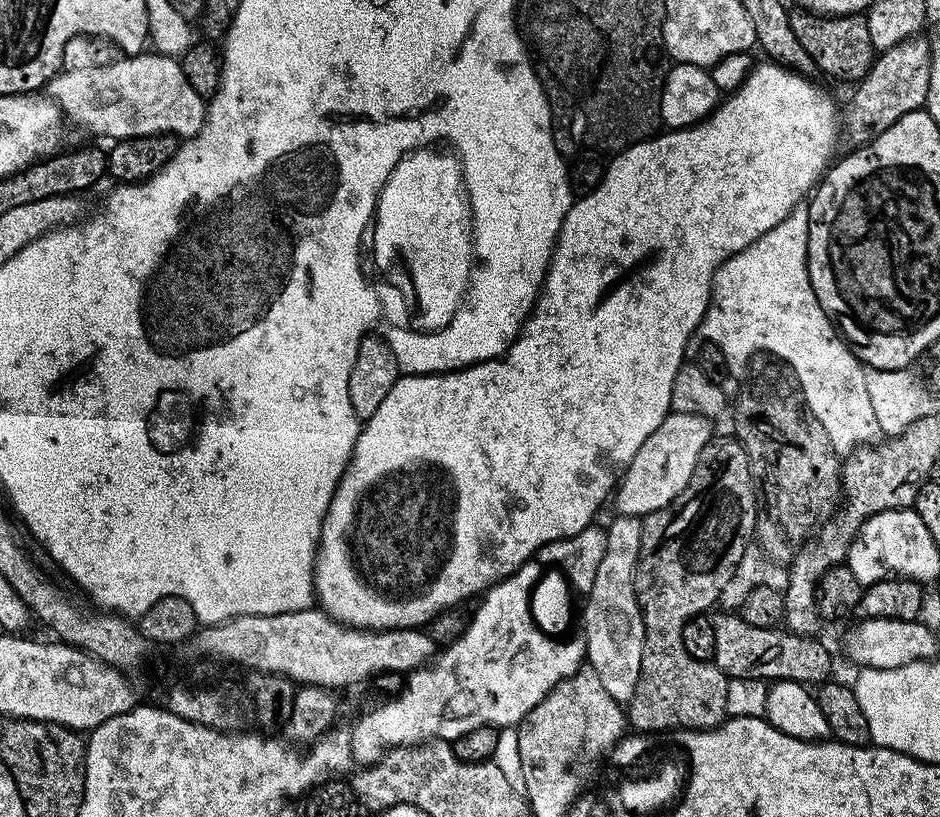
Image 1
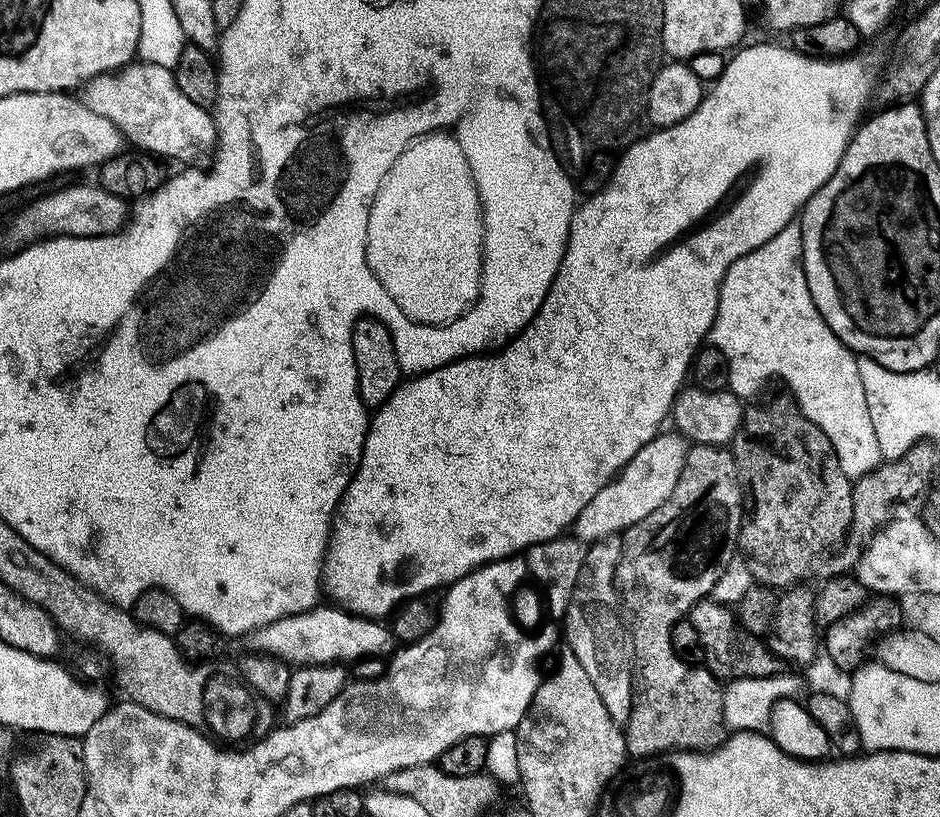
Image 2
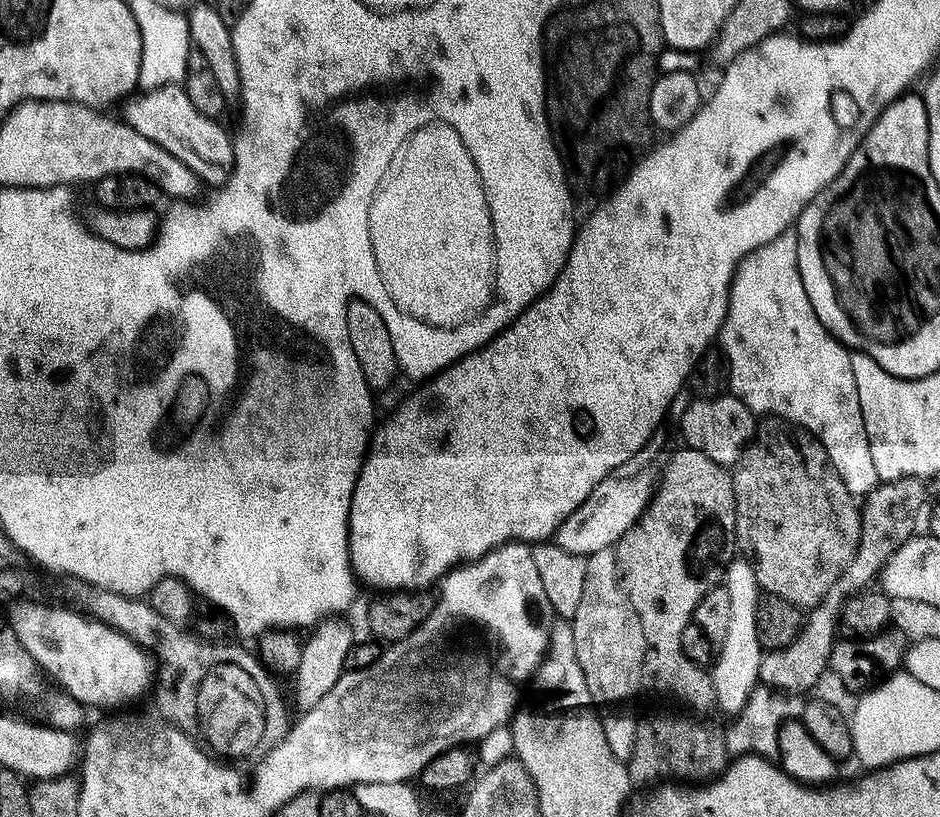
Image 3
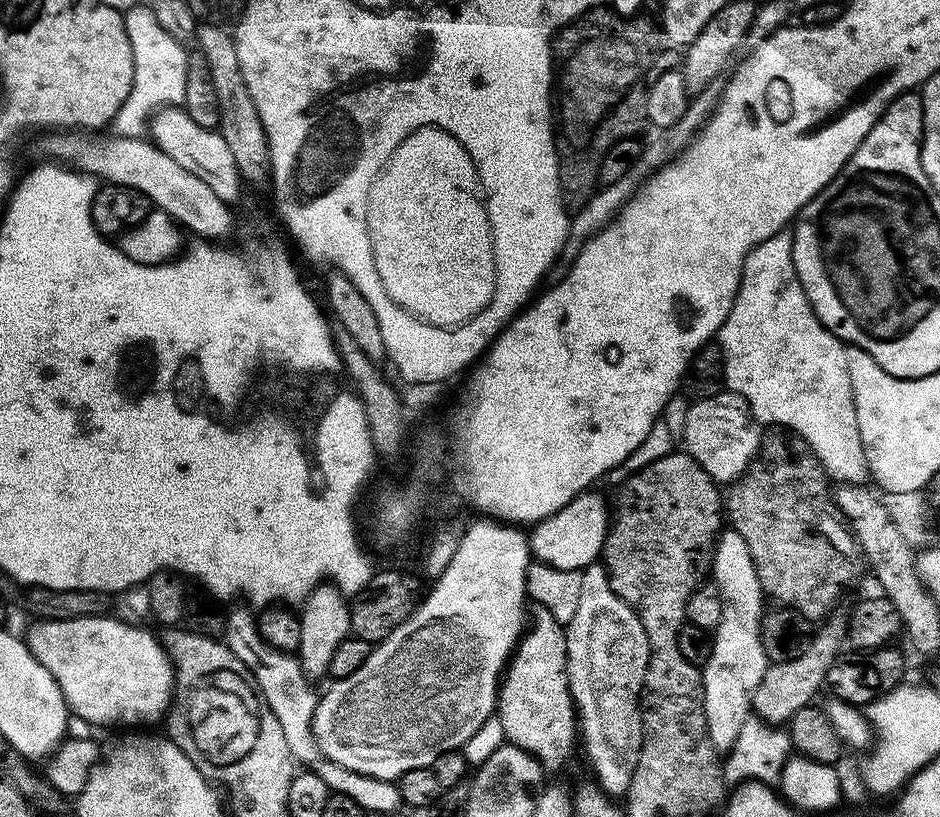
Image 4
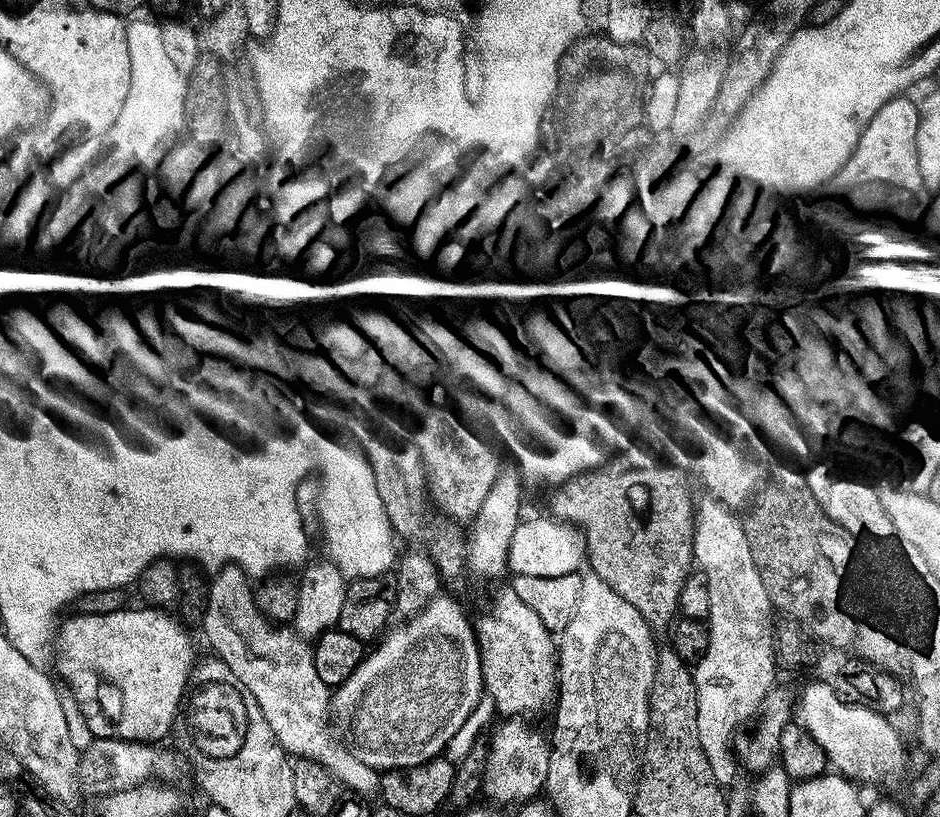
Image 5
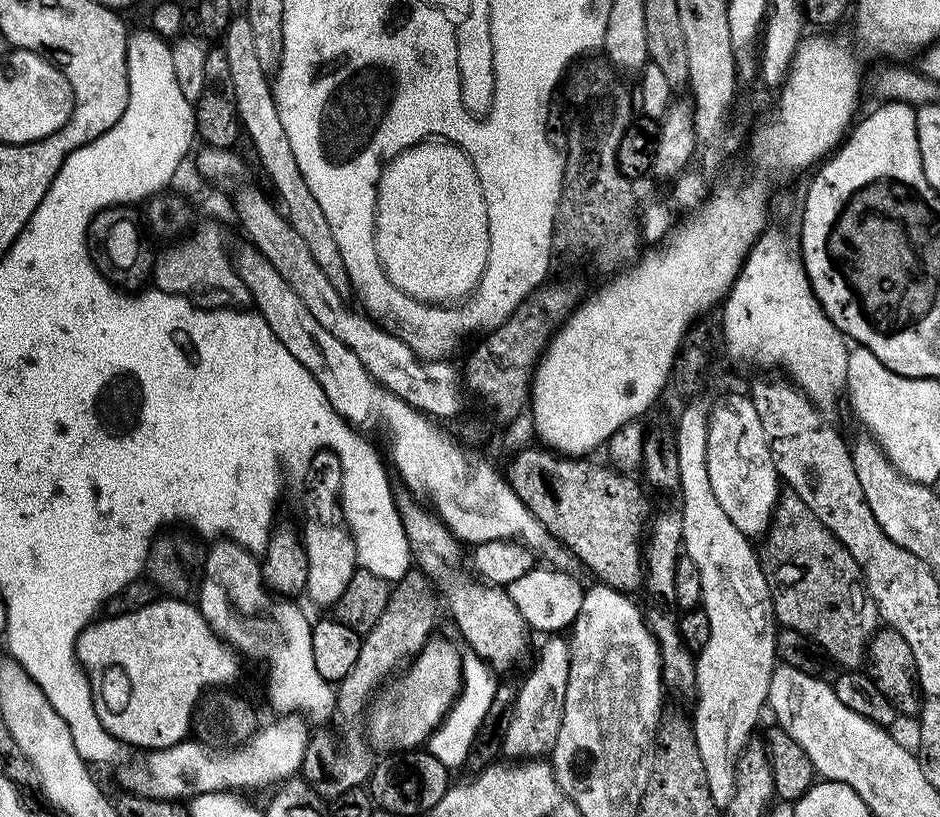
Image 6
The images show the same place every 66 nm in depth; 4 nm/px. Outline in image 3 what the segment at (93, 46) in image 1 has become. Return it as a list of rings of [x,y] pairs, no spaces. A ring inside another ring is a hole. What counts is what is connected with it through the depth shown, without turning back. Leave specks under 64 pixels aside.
[[[163,84],[160,88],[149,88],[133,95],[128,102],[129,104],[125,106],[122,116],[130,127],[142,134],[143,137],[150,139],[151,142],[157,143],[158,146],[169,151],[174,158],[178,158],[178,161],[185,163],[205,185],[219,186],[228,180],[228,175],[232,172],[233,137],[220,125],[219,119],[194,110],[194,102],[190,102],[190,98],[184,93],[183,87]]]

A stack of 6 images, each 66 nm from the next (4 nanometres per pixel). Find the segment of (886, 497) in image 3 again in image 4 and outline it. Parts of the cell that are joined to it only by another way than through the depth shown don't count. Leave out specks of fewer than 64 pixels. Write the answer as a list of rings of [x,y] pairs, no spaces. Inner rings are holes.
[[[833,610],[819,623],[819,628],[809,637],[808,644],[803,651],[786,662],[769,663],[762,681],[756,687],[752,696],[753,713],[765,720],[768,725],[791,721],[792,716],[800,709],[807,707],[819,688],[827,681],[828,670],[837,656],[841,653],[842,642],[845,643],[848,635],[848,622],[851,616],[849,611]]]

